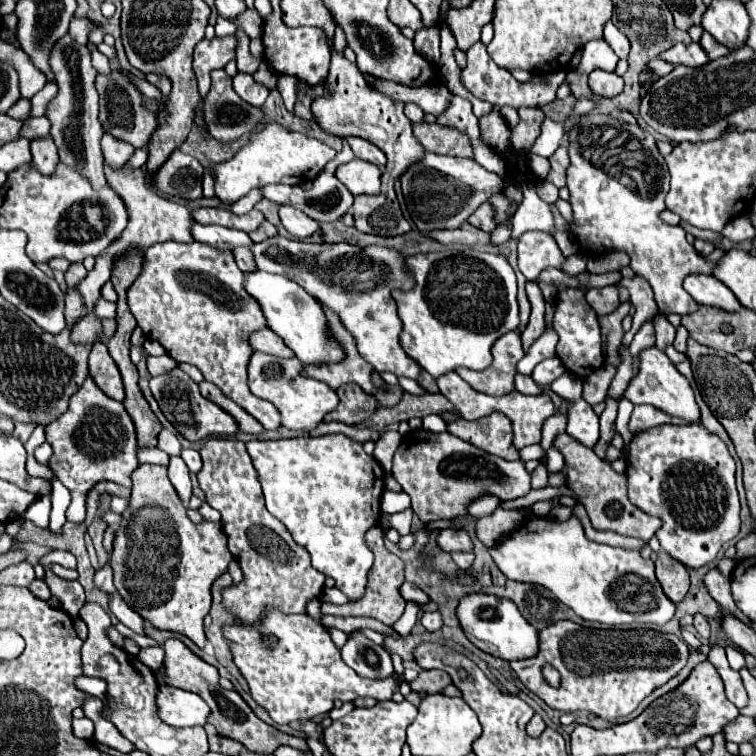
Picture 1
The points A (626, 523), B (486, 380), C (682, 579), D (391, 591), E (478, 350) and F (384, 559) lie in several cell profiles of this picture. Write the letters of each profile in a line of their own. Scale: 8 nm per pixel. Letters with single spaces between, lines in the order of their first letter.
A
B
C
D F
E

